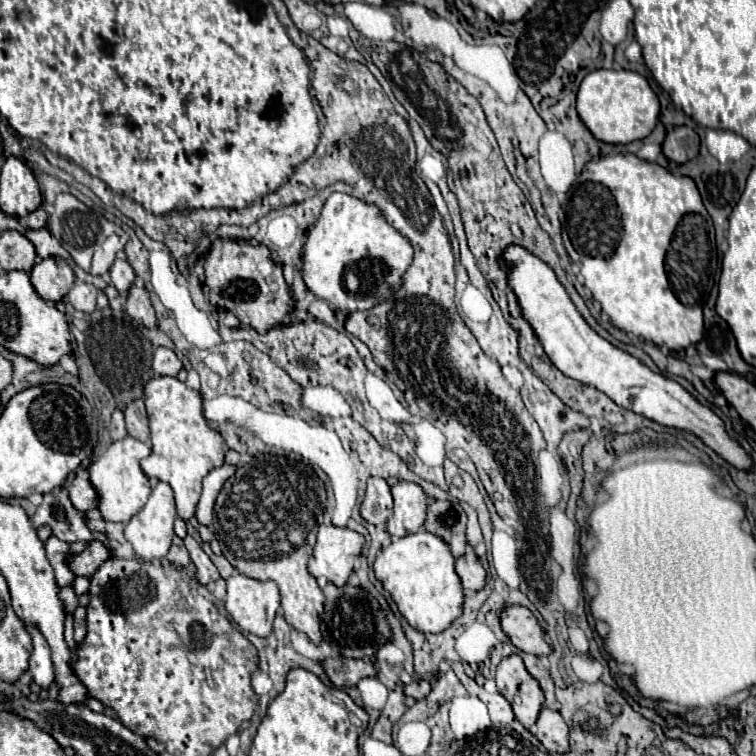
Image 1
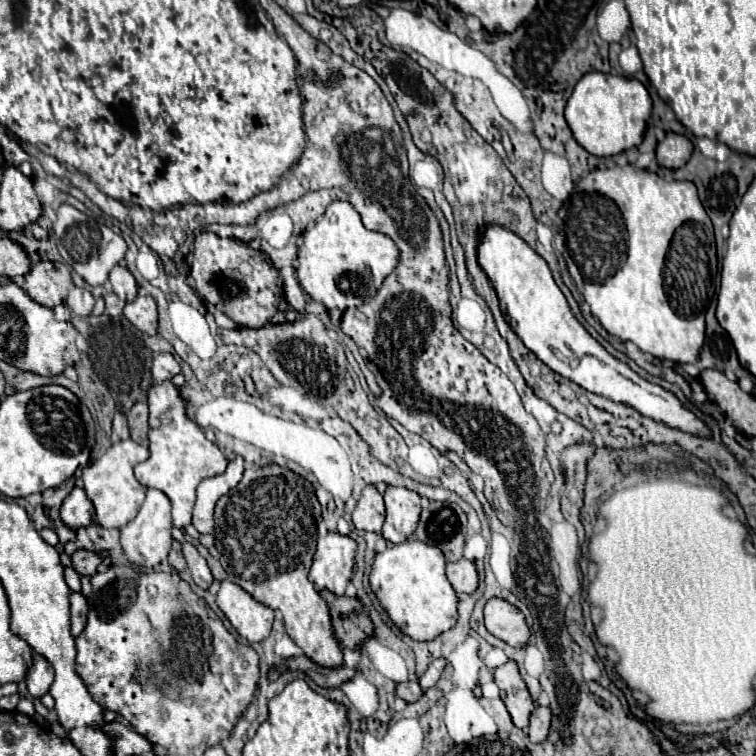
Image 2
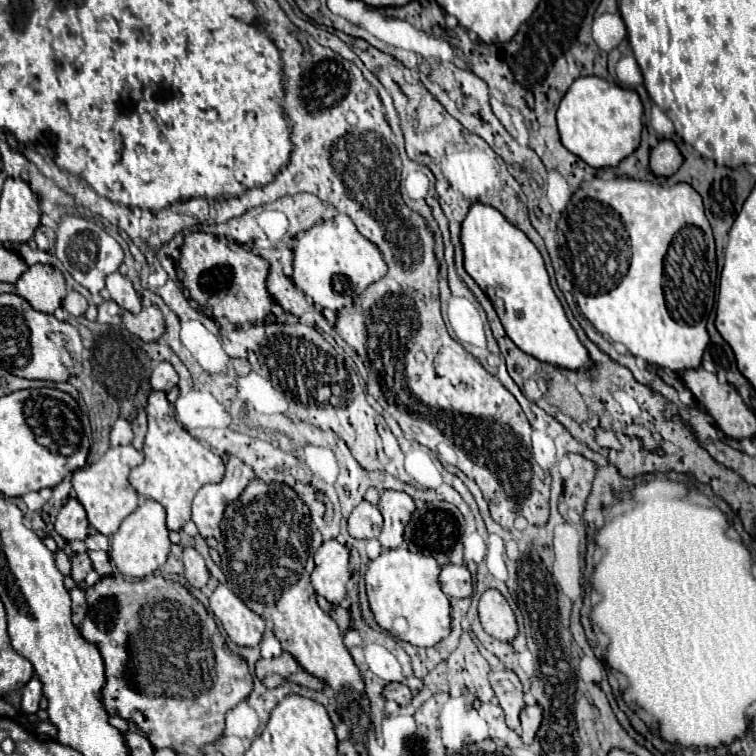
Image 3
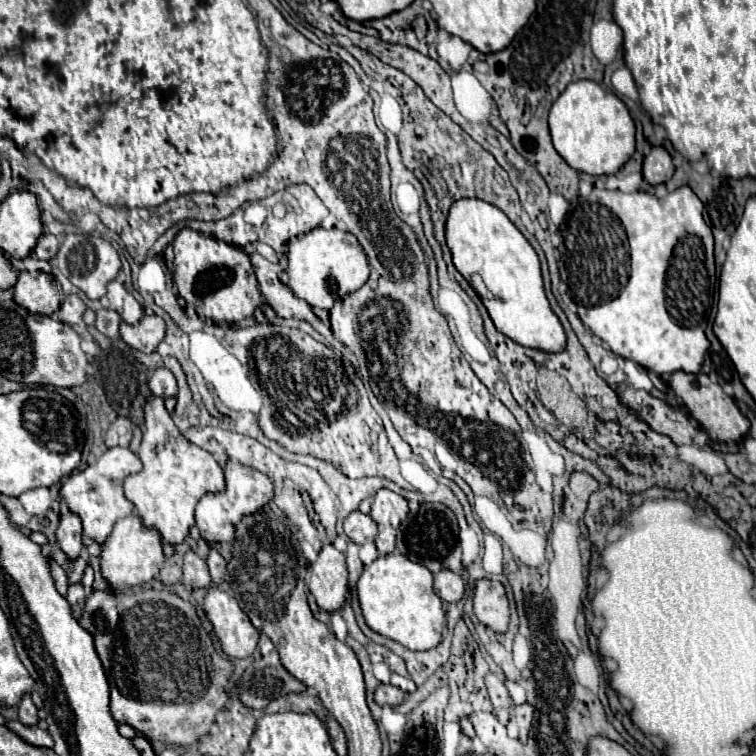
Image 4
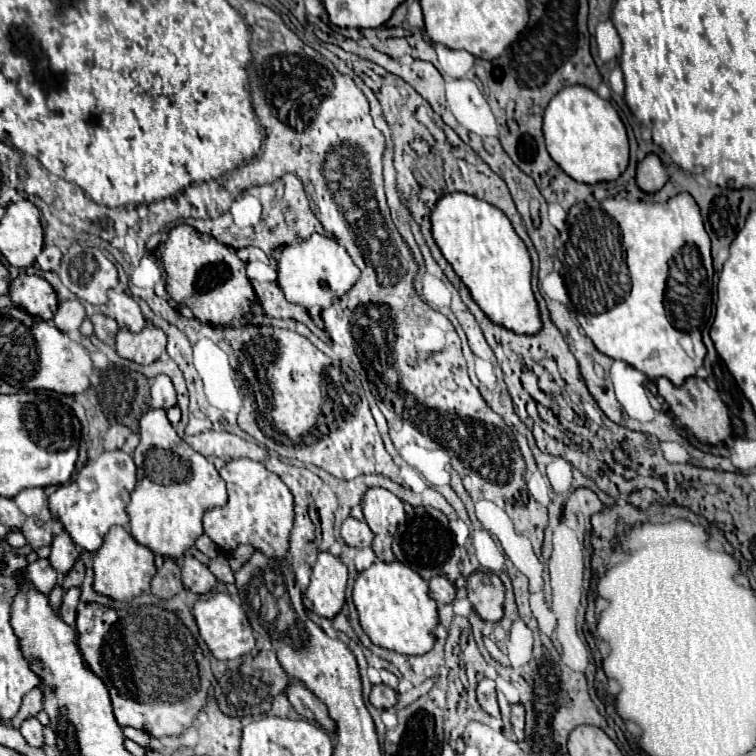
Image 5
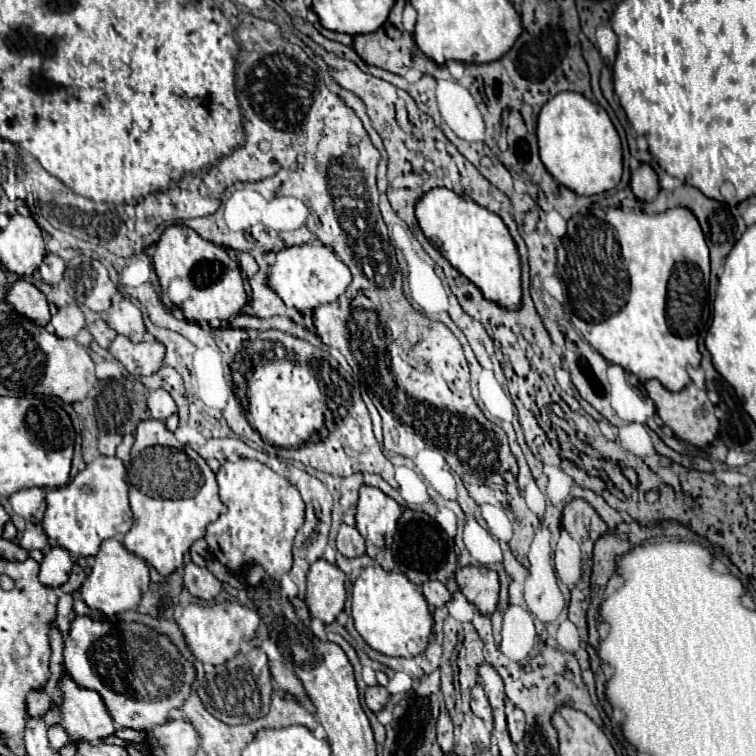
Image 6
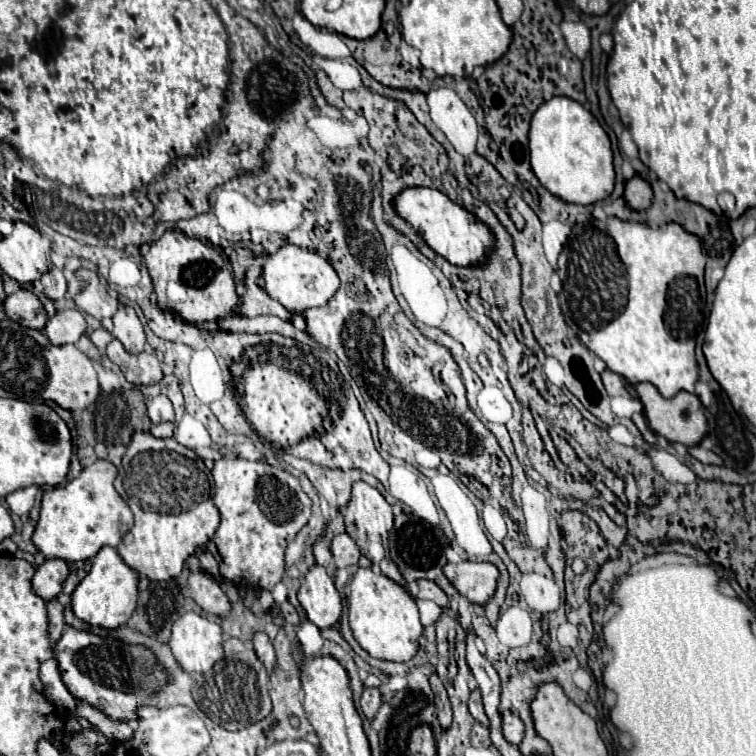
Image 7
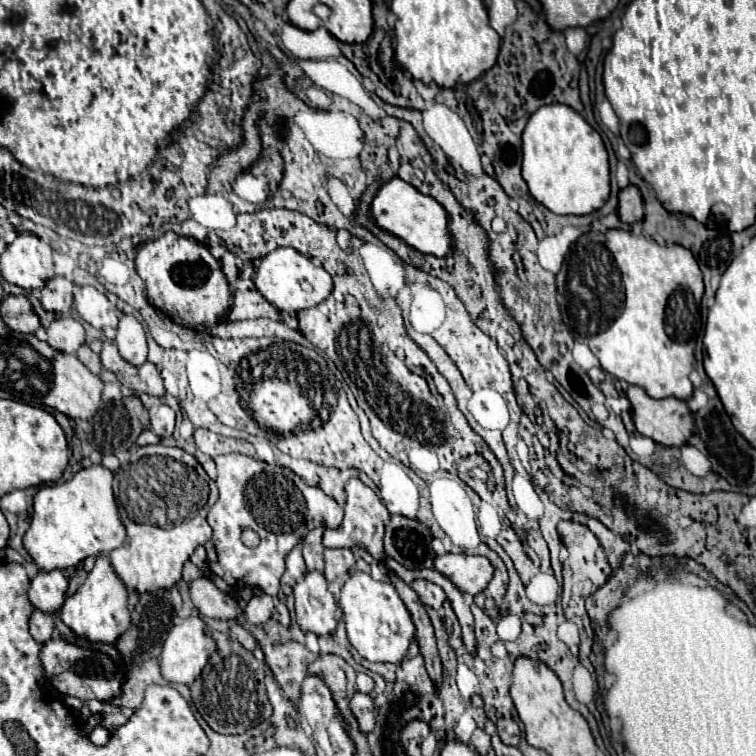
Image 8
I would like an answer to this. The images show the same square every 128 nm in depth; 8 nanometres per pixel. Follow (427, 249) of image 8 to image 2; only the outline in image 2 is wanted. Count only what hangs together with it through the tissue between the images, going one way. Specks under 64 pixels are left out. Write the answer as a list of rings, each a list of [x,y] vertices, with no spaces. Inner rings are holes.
[[[488,226],[480,236],[478,262],[496,288],[508,324],[516,330],[526,348],[530,348],[554,372],[576,382],[588,392],[628,404],[642,416],[648,416],[670,428],[678,428],[702,438],[712,436],[710,426],[690,412],[672,392],[638,376],[628,364],[608,354],[606,348],[586,332],[586,328],[574,318],[566,296],[556,286],[546,260],[538,256],[520,236],[500,226]]]

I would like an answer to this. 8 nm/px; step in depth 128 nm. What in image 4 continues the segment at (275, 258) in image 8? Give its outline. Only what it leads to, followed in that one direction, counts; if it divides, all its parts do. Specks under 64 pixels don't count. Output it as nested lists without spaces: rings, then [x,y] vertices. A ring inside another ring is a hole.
[[[314,228],[288,242],[288,286],[310,306],[330,310],[336,298],[358,290],[370,276],[370,262],[358,238],[340,228]]]

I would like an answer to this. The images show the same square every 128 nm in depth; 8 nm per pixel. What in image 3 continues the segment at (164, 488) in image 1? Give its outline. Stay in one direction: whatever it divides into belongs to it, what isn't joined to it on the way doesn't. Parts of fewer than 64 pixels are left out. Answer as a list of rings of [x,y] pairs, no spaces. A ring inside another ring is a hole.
[[[144,498],[140,506],[122,522],[118,532],[112,534],[110,558],[116,562],[122,574],[144,578],[164,566],[168,552],[170,552],[170,540],[168,540],[168,528],[166,528],[166,512],[162,504],[158,504],[156,500]]]

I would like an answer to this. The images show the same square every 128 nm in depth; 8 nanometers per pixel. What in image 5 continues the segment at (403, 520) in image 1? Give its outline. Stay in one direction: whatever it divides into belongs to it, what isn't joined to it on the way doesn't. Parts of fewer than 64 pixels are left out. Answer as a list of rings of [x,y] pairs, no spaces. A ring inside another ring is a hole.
[[[370,488],[362,500],[364,518],[374,532],[372,550],[380,558],[378,550],[386,550],[392,544],[392,534],[398,530],[398,522],[406,518],[404,504],[398,496],[384,488]]]

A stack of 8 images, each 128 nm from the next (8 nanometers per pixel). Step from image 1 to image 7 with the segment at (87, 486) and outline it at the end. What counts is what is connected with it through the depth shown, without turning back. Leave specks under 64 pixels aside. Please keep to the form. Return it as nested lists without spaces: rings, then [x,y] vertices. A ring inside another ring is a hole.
[[[46,560],[42,566],[36,568],[32,586],[34,592],[42,598],[42,600],[52,600],[62,592],[62,584],[68,576],[68,564],[66,560]]]

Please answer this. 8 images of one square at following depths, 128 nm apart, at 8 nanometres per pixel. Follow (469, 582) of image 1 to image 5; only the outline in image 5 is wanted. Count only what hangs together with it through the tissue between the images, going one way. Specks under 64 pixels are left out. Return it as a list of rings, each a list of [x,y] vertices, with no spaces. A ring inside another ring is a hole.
[[[434,576],[430,580],[430,596],[438,604],[448,604],[456,598],[456,586],[450,580],[446,580],[446,576]]]

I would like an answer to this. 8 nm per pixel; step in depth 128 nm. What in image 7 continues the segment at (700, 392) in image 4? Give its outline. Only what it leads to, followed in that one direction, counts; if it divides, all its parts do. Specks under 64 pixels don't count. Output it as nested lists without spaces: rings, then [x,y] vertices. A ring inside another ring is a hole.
[[[640,382],[636,384],[636,392],[644,404],[644,412],[648,418],[650,428],[668,438],[668,442],[682,442],[686,446],[696,446],[700,444],[700,440],[706,436],[706,428],[708,428],[708,420],[706,420],[706,410],[700,402],[700,398],[696,394],[690,392],[678,392],[674,398],[664,398],[658,388],[650,382]]]

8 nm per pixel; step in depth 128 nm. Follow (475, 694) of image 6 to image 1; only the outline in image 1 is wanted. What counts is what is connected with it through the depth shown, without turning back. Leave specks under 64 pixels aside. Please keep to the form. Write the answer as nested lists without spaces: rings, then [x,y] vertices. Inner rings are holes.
[[[512,654],[498,664],[496,688],[510,702],[516,718],[524,728],[536,724],[544,704],[544,692],[538,680],[526,670],[520,656]]]

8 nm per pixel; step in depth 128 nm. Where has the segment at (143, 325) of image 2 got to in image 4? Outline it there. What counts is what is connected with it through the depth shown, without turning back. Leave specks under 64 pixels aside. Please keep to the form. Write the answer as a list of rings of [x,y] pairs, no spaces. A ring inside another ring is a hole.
[[[144,314],[142,320],[134,326],[120,322],[122,340],[128,346],[132,346],[144,354],[150,354],[156,350],[156,346],[164,340],[164,330],[166,330],[166,324],[156,314]]]

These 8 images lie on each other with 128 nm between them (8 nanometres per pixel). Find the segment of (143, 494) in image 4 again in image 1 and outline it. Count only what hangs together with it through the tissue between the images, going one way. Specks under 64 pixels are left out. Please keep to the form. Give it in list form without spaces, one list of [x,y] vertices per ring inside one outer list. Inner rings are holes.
[[[154,376],[146,388],[144,388],[144,404],[146,404],[146,412],[148,412],[148,420],[150,420],[150,434],[152,434],[152,452],[148,458],[144,458],[140,462],[142,470],[146,472],[146,476],[168,482],[174,490],[174,498],[176,498],[176,506],[178,506],[178,516],[184,520],[190,520],[194,516],[196,504],[200,500],[200,490],[202,490],[202,478],[224,464],[224,440],[220,436],[218,430],[212,430],[202,414],[202,394],[198,390],[188,388],[184,382],[180,382],[178,378],[172,376]]]

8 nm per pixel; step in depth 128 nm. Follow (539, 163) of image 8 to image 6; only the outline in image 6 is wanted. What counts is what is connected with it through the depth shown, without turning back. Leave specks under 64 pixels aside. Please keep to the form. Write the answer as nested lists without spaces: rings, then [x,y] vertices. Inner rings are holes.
[[[560,92],[552,100],[544,104],[538,116],[538,146],[540,146],[540,160],[544,162],[546,170],[558,180],[562,186],[570,188],[576,194],[590,196],[590,194],[600,194],[604,190],[614,188],[620,182],[622,176],[622,142],[620,136],[608,116],[608,112],[588,100],[584,94],[578,92]]]

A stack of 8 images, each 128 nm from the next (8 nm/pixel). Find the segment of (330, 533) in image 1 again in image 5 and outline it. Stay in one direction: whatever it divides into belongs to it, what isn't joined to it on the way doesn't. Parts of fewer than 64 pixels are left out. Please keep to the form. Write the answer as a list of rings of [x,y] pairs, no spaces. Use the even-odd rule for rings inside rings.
[[[320,552],[316,564],[312,566],[310,584],[306,598],[312,600],[314,612],[324,618],[334,618],[344,606],[348,570],[340,558],[330,552]]]

